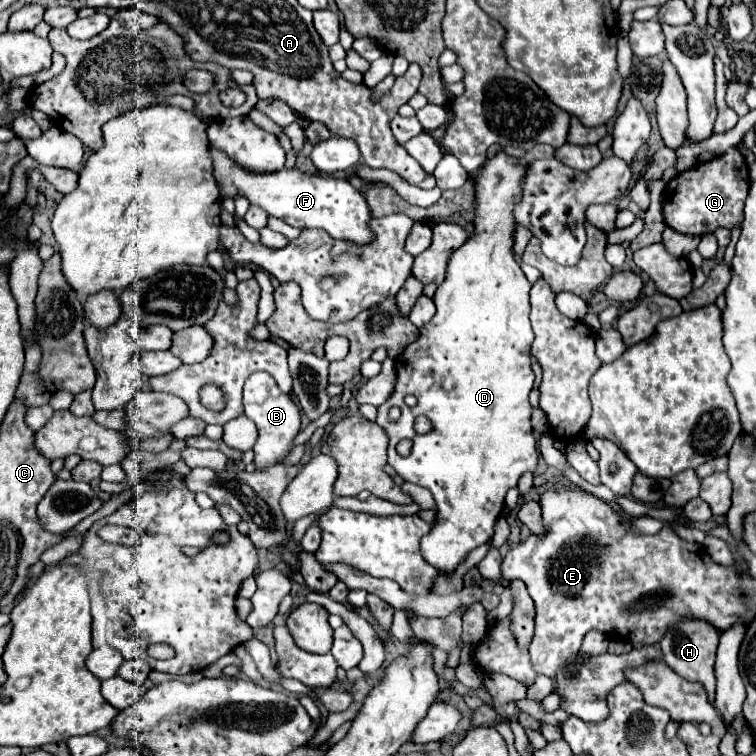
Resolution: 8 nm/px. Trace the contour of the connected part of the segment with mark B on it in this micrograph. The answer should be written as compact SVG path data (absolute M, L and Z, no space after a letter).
M256 372L244 384L244 410L246 410L246 416L258 428L258 440L254 444L256 468L268 468L268 466L280 464L282 458L292 450L292 440L300 430L302 414L298 406L286 392L282 392L276 386L276 380L270 374Z

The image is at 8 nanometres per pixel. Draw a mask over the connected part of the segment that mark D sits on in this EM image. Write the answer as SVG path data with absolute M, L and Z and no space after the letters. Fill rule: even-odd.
M502 152L488 160L476 174L476 234L472 234L452 254L446 280L437 287L433 298L436 314L426 326L420 328L418 340L412 342L400 354L400 358L396 358L396 390L378 408L376 422L390 438L388 464L394 466L394 470L406 482L428 488L438 504L438 520L432 526L432 532L422 538L420 552L422 558L442 574L454 572L470 550L490 542L494 532L492 528L502 512L506 492L518 484L524 472L534 472L538 464L536 440L530 426L532 406L528 402L528 392L534 382L534 374L530 370L530 346L534 342L534 332L528 320L528 294L532 284L526 280L512 254L512 234L516 226L512 210L520 198L520 180L524 178L524 170L526 166L518 166L516 158ZM406 394L414 394L418 398L416 408L406 406ZM392 406L402 410L402 416L396 422L388 418L388 410ZM416 416L426 416L434 424L434 430L428 434L416 434ZM404 438L414 442L412 454L408 458L398 456L396 452L396 444Z

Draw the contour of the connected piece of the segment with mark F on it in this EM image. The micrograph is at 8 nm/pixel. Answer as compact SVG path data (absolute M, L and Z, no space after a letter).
M210 150L214 160L214 176L218 184L222 186L222 196L236 196L238 192L246 194L246 198L252 204L258 204L268 212L268 216L276 216L286 220L290 226L296 228L324 228L330 236L352 240L352 242L370 242L372 232L368 230L370 222L370 208L366 204L366 198L350 186L344 178L332 178L332 176L316 176L316 174L304 174L298 168L282 168L274 174L256 174L248 172L242 166L238 166L234 160L230 160L220 150Z

